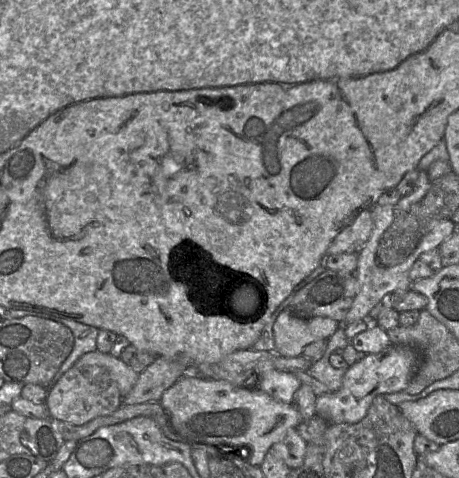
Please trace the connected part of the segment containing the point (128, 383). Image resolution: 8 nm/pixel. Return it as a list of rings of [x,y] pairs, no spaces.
[[[97,350],[82,355],[73,366],[76,368],[88,366],[105,367],[117,383],[122,398],[132,390],[139,378],[139,373],[126,365],[119,357]]]

